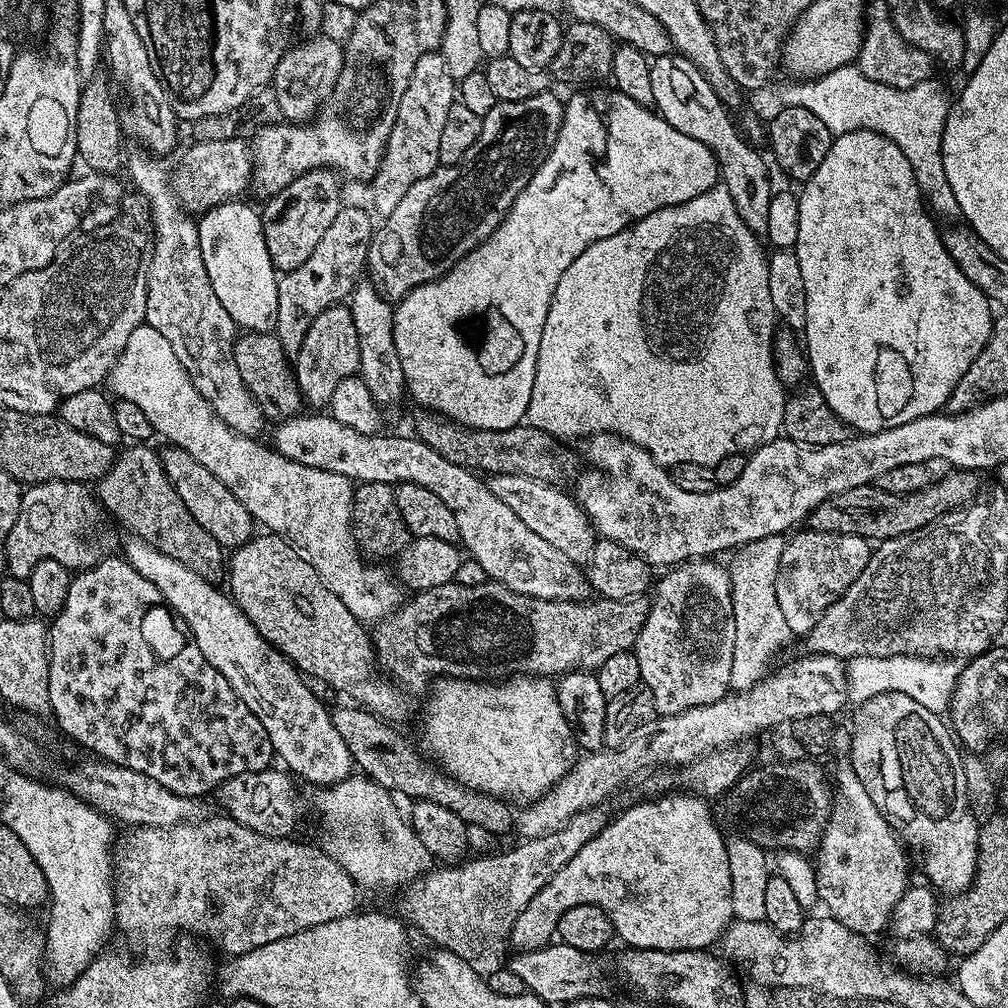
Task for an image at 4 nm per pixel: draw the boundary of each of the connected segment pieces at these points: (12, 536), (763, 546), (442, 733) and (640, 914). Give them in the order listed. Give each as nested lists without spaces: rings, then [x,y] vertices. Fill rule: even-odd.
[[[47,480],[23,489],[18,518],[14,518],[14,526],[10,526],[6,548],[2,553],[4,564],[8,567],[7,575],[27,580],[30,570],[34,570],[34,566],[38,566],[38,562],[46,558],[54,558],[54,562],[62,562],[62,566],[70,570],[83,570],[92,568],[100,560],[109,559],[115,553],[112,552],[115,548],[117,551],[118,540],[116,544],[115,538],[104,529],[103,520],[106,520],[106,516],[97,497],[84,488],[87,487],[78,480]]]
[[[761,542],[755,545],[756,557],[752,561],[744,560],[737,566],[732,577],[732,605],[734,606],[734,666],[730,666],[730,682],[736,692],[745,692],[756,685],[759,680],[769,675],[768,663],[772,655],[783,646],[787,640],[793,639],[790,627],[782,616],[781,607],[778,606],[776,593],[776,572],[780,569],[780,554],[777,545],[772,542]]]
[[[517,674],[499,682],[440,678],[431,685],[427,696],[424,717],[420,720],[419,743],[446,775],[453,776],[470,790],[485,792],[509,802],[531,802],[546,795],[576,764],[576,733],[571,720],[562,710],[556,684],[549,677]]]
[[[680,795],[684,796],[660,796],[657,800],[648,800],[645,804],[636,804],[633,806],[632,812],[622,813],[617,820],[616,817],[609,819],[607,826],[602,829],[599,836],[590,838],[590,842],[586,842],[586,846],[582,846],[582,850],[578,850],[578,854],[574,854],[574,858],[570,858],[570,862],[566,862],[566,866],[562,866],[562,870],[558,870],[558,874],[554,874],[554,878],[550,878],[550,882],[546,882],[546,886],[542,886],[542,890],[538,890],[538,894],[534,894],[534,898],[530,898],[526,910],[522,910],[522,914],[518,916],[512,927],[510,941],[512,940],[513,949],[532,952],[535,948],[543,948],[556,936],[556,924],[562,918],[562,914],[566,914],[566,910],[570,910],[579,904],[593,904],[605,909],[612,922],[615,935],[619,939],[621,936],[628,948],[666,950],[667,952],[699,952],[711,949],[713,947],[711,944],[715,940],[717,943],[723,937],[728,925],[734,919],[732,914],[732,879],[730,878],[728,842],[725,833],[720,833],[720,828],[716,825],[715,818],[712,817],[712,808],[708,805],[711,803],[703,795]]]

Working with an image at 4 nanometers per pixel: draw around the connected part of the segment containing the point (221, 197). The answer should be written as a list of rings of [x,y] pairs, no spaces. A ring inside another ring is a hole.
[[[243,139],[223,140],[222,142],[189,143],[184,157],[170,172],[172,191],[180,200],[180,205],[189,214],[203,214],[219,204],[227,204],[242,196],[250,188],[250,148]]]

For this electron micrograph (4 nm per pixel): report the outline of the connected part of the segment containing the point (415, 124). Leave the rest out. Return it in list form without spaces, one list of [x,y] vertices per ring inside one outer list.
[[[439,51],[427,52],[414,66],[408,79],[402,102],[398,102],[398,112],[386,150],[376,175],[370,181],[372,187],[372,204],[380,211],[381,217],[388,216],[402,202],[406,190],[422,178],[441,167],[438,158],[438,145],[442,139],[442,130],[446,123],[446,114],[457,99],[458,82],[451,76]]]

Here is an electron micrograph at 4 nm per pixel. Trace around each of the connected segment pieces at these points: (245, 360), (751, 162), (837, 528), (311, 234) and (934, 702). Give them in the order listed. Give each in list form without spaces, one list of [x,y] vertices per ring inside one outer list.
[[[271,331],[249,332],[237,335],[232,346],[234,366],[238,366],[238,374],[242,374],[242,382],[246,382],[246,390],[258,402],[269,421],[289,420],[302,408],[300,387],[296,381],[289,353],[285,352],[282,342]]]
[[[701,90],[694,100],[658,102],[654,108],[663,120],[674,126],[674,130],[682,130],[682,134],[702,142],[702,146],[706,146],[716,155],[716,164],[720,167],[720,180],[730,190],[730,198],[734,198],[734,208],[738,210],[738,216],[742,218],[742,222],[746,222],[746,226],[754,235],[764,238],[770,198],[774,191],[772,176],[768,173],[769,161],[764,161],[759,150],[751,148],[756,146],[749,143],[743,135],[740,137],[736,133],[736,128],[728,117],[729,109],[720,102],[708,104],[708,96],[707,91]]]
[[[950,470],[946,478],[910,494],[890,494],[871,484],[858,486],[854,490],[846,490],[846,494],[826,498],[826,502],[808,515],[806,524],[814,532],[854,534],[869,542],[898,538],[902,534],[922,530],[922,526],[930,526],[930,522],[942,518],[942,514],[972,503],[982,488],[976,476],[979,475],[972,470]]]
[[[311,168],[294,182],[290,182],[280,192],[267,197],[265,208],[260,212],[260,221],[264,231],[266,250],[270,252],[270,262],[277,273],[298,270],[310,254],[314,254],[314,246],[326,234],[326,229],[334,218],[338,218],[342,201],[340,201],[340,184],[337,173],[330,168]]]
[[[853,656],[847,661],[848,698],[854,705],[872,702],[876,696],[891,692],[906,694],[914,698],[926,710],[937,714],[949,711],[952,692],[960,677],[961,665],[952,658],[925,658],[922,656]]]

